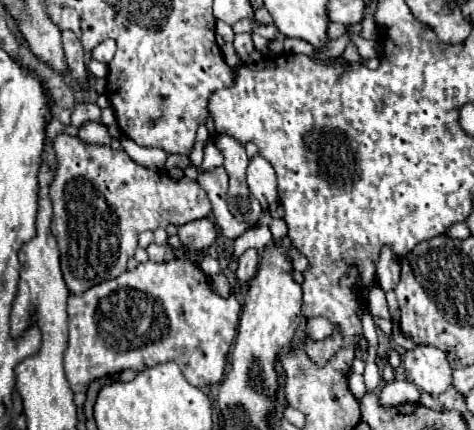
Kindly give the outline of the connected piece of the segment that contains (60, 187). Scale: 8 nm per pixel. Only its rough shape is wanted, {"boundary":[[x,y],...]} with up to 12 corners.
{"boundary":[[62,133],[50,185],[66,287],[116,279],[142,231],[212,211],[190,179]]}

